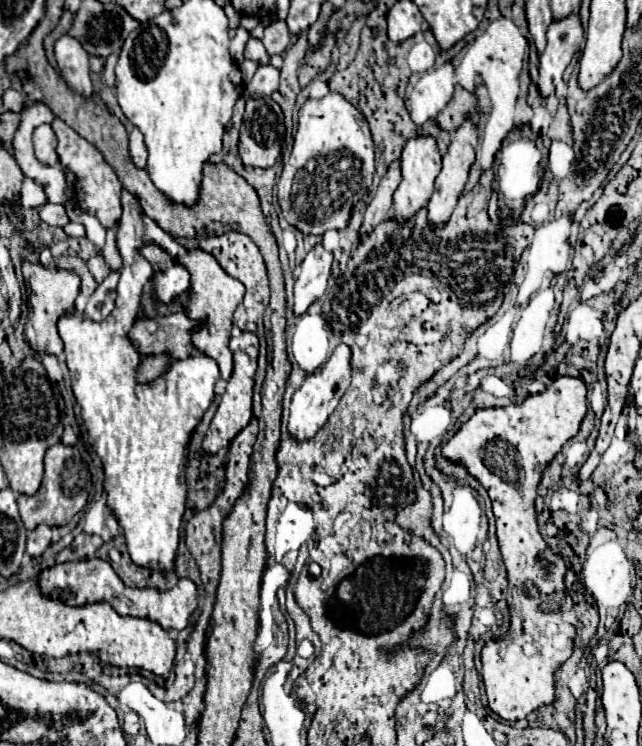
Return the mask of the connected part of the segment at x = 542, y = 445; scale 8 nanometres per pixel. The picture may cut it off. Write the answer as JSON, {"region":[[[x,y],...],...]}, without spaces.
{"region":[[[557,377],[545,391],[525,397],[523,403],[477,409],[441,449],[487,489],[493,503],[497,541],[509,573],[511,625],[501,637],[485,641],[481,663],[489,709],[507,721],[525,719],[527,713],[555,701],[553,675],[573,651],[575,627],[561,617],[563,609],[573,605],[571,597],[565,597],[565,563],[541,539],[533,501],[541,471],[579,431],[587,413],[585,393],[581,379]]]}

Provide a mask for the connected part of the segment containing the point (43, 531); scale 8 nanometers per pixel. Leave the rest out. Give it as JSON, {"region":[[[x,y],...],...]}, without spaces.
{"region":[[[43,523],[37,525],[33,531],[27,533],[27,555],[29,557],[41,555],[49,543],[51,543],[51,529]]]}

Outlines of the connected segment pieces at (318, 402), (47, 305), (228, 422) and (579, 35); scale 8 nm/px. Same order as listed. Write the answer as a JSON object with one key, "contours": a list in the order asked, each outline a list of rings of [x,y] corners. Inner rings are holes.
{"contours":[[[[341,343],[341,345],[335,347],[331,357],[325,361],[325,367],[321,367],[321,371],[315,371],[313,375],[305,377],[303,385],[295,391],[293,401],[291,401],[289,433],[295,439],[305,441],[305,439],[313,437],[325,425],[327,417],[333,413],[333,409],[337,407],[337,403],[343,397],[343,393],[349,389],[351,373],[351,347]]],[[[23,261],[21,271],[25,277],[25,287],[29,293],[29,309],[31,309],[27,323],[25,323],[25,337],[35,351],[61,355],[63,341],[55,325],[63,313],[73,309],[73,301],[79,293],[79,275],[71,269],[59,269],[59,267],[51,269],[51,267],[43,267],[41,263],[29,263],[29,261]]],[[[243,331],[241,337],[231,339],[231,351],[233,351],[233,375],[227,381],[227,391],[223,393],[217,413],[211,421],[211,427],[203,439],[203,449],[207,453],[217,453],[225,445],[233,441],[233,437],[249,423],[251,419],[251,397],[253,397],[253,383],[255,383],[255,371],[257,371],[257,355],[259,355],[259,337],[251,331]]],[[[577,11],[565,19],[557,19],[547,29],[547,47],[541,55],[539,65],[539,91],[541,95],[551,95],[555,90],[562,90],[566,96],[567,84],[562,75],[565,67],[571,63],[573,55],[583,43],[583,25]]]]}

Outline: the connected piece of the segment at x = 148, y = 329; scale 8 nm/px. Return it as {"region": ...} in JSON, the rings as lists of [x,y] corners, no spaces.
{"region":[[[173,313],[159,321],[145,318],[145,321],[135,321],[129,337],[139,353],[173,355],[175,359],[181,359],[194,351],[189,331],[200,324],[205,323],[191,321],[185,313]]]}

